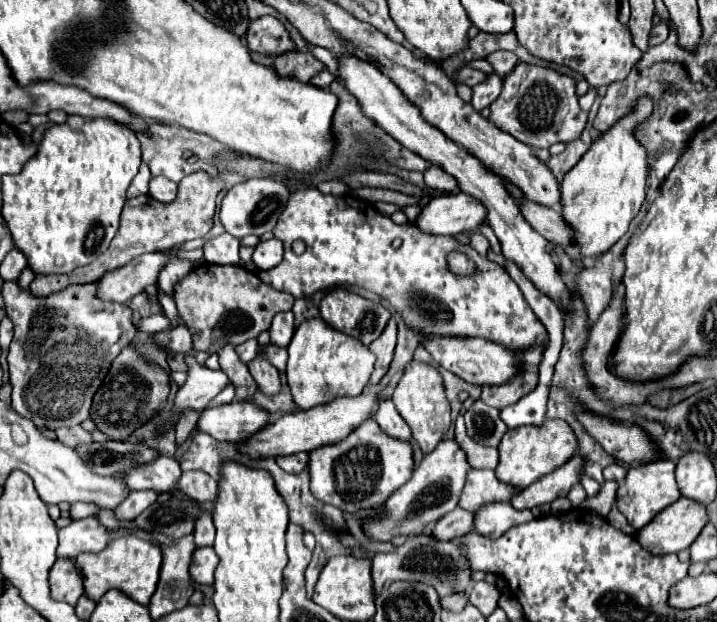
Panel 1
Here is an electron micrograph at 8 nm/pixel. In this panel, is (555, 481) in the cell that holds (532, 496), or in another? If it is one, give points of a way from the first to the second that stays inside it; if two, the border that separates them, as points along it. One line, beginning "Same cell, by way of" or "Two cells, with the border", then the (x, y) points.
Same cell, by way of (546, 493)

